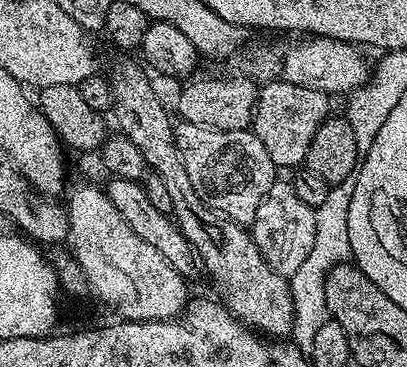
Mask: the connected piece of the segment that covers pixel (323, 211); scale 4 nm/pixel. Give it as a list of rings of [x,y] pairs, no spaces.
[[[354,181],[337,182],[329,189],[326,200],[314,207],[314,248],[310,248],[310,256],[298,268],[298,272],[290,275],[288,287],[294,300],[294,324],[291,341],[302,351],[314,345],[314,336],[318,328],[330,320],[326,304],[326,276],[335,266],[345,265],[351,259],[350,248],[350,196],[354,196]]]

